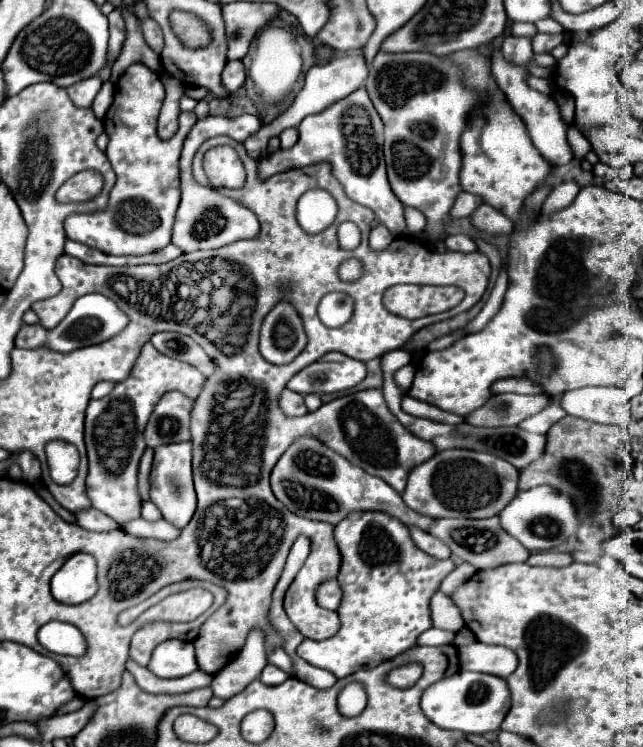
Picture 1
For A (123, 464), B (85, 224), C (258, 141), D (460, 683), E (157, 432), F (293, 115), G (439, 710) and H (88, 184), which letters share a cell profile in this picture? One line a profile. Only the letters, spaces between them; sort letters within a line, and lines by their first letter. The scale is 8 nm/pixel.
A
B
C F
D G
E
H

